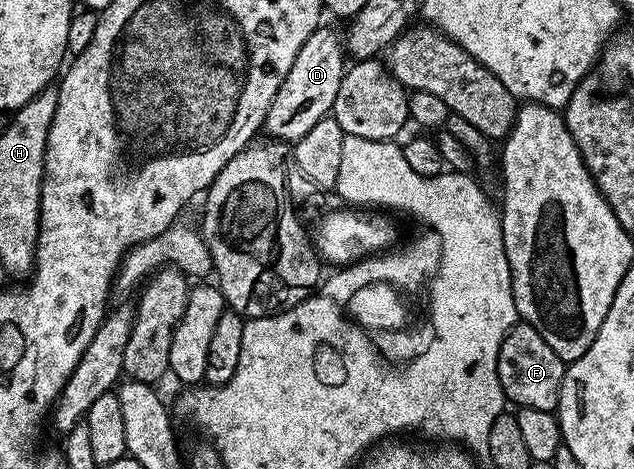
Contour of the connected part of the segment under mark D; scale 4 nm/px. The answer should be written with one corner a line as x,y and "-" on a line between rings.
320,26
316,28
313,35
305,38
305,46
301,46
301,50
297,50
297,58
293,58
293,66
289,66
289,74
285,74
285,78
269,106
263,123
266,135
276,140
294,142
305,138
305,134
309,134
309,130
313,130
313,126
317,126
317,122
321,122
321,118
330,116
331,107
337,98
337,90
341,90
341,78
345,71
343,60
345,61
345,40
340,33
338,36
337,33
330,32
326,26

